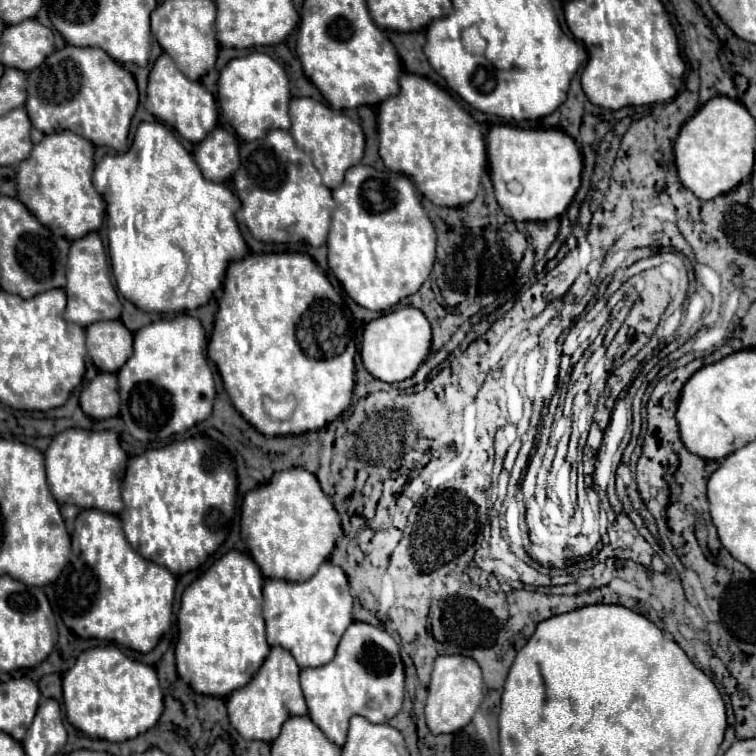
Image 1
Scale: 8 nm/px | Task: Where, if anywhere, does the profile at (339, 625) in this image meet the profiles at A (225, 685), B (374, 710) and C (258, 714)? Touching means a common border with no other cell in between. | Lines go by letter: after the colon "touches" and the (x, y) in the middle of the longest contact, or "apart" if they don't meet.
A: touches (265, 636)
B: touches (335, 651)
C: touches (290, 653)

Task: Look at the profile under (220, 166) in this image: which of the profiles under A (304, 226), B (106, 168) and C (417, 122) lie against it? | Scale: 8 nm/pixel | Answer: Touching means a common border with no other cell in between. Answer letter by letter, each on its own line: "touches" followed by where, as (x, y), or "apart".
A: touches (239, 162)
B: touches (202, 172)
C: apart

